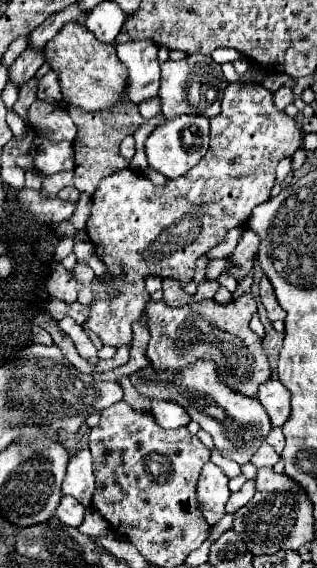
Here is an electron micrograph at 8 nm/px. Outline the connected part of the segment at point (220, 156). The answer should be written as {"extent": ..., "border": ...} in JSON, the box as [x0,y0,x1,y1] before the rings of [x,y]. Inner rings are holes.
{"extent":[85,83,301,349],"border":[[[231,83],[231,85],[225,89],[225,97],[223,97],[223,103],[221,103],[221,113],[215,115],[215,117],[211,117],[211,143],[209,143],[209,151],[207,151],[207,155],[201,159],[201,163],[197,163],[197,167],[193,167],[191,171],[187,171],[187,173],[181,175],[179,179],[167,181],[163,187],[153,185],[145,175],[133,173],[131,169],[121,169],[121,171],[115,171],[115,173],[111,173],[111,175],[107,175],[105,179],[101,179],[97,191],[95,191],[93,197],[91,197],[93,207],[91,207],[91,217],[89,217],[89,221],[87,221],[87,235],[89,235],[89,239],[93,241],[95,253],[99,255],[99,259],[107,265],[107,269],[109,269],[109,279],[103,279],[103,281],[99,281],[99,283],[103,283],[103,285],[97,283],[97,285],[93,287],[93,293],[95,293],[95,299],[97,299],[97,301],[91,305],[91,315],[89,315],[87,323],[85,323],[85,327],[89,327],[95,335],[99,335],[99,339],[101,339],[105,345],[111,345],[111,347],[117,347],[117,349],[123,347],[123,345],[131,345],[131,343],[133,343],[131,323],[143,313],[143,307],[145,307],[145,303],[149,301],[149,293],[145,291],[145,277],[147,277],[147,275],[157,275],[157,277],[163,277],[163,279],[169,277],[169,279],[177,279],[181,285],[187,283],[187,281],[191,281],[191,279],[193,279],[193,271],[195,271],[195,261],[197,261],[203,253],[207,253],[211,247],[215,247],[217,243],[221,243],[221,239],[225,237],[225,233],[227,233],[229,229],[245,225],[247,219],[251,217],[251,211],[253,211],[257,205],[261,205],[261,203],[265,203],[265,201],[269,199],[269,191],[271,191],[273,185],[275,185],[275,167],[279,165],[281,159],[291,157],[299,147],[301,147],[299,127],[297,127],[297,123],[293,121],[293,117],[289,117],[285,111],[279,111],[279,109],[275,107],[273,93],[271,93],[271,91],[267,91],[261,83],[247,83],[247,85],[243,85],[243,83]],[[109,283],[115,285],[115,289],[117,289],[117,295],[115,295],[115,297],[109,297],[109,295],[107,295],[107,285],[109,285]]]}

